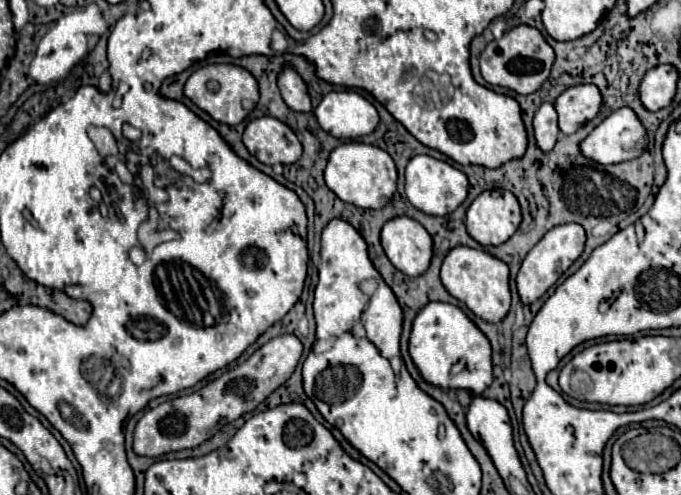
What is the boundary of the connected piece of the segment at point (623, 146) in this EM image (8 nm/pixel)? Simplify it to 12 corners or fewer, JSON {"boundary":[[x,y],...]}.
{"boundary":[[631,108],[611,112],[579,144],[587,160],[617,164],[647,146]]}

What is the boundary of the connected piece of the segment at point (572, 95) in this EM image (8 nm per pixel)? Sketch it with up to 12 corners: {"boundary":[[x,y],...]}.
{"boundary":[[579,84],[555,100],[557,124],[573,134],[601,106],[595,84]]}

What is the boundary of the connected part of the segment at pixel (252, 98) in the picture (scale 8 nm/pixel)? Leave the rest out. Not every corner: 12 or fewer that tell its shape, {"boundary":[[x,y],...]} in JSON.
{"boundary":[[233,64],[195,70],[185,96],[213,120],[235,126],[259,88]]}

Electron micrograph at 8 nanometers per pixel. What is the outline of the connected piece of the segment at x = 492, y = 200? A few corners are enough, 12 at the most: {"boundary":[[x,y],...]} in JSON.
{"boundary":[[481,192],[467,232],[483,246],[503,244],[521,222],[517,198]]}

